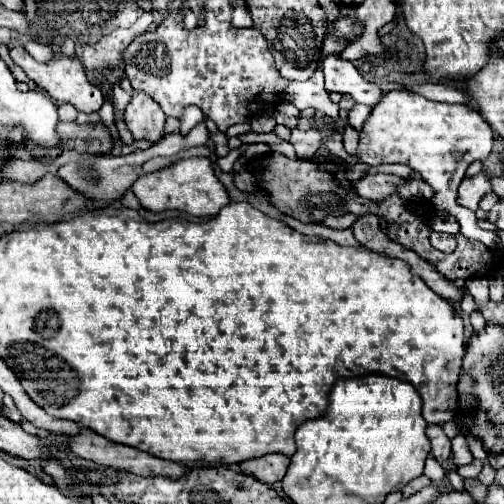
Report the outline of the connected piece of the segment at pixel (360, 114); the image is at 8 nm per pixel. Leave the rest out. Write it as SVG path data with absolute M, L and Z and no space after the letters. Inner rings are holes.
M354 105L352 109L350 109L350 125L356 129L356 131L360 131L362 129L362 123L368 119L368 115L370 115L370 107L366 107L366 105Z

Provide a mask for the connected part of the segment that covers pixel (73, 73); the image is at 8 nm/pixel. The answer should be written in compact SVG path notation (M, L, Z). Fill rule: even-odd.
M56 33L54 35L54 45L52 45L52 49L54 49L54 61L52 63L38 63L38 61L34 61L22 47L12 47L10 49L10 57L12 57L12 61L16 63L16 65L20 65L22 69L24 69L24 73L38 85L38 87L42 87L52 99L56 99L56 101L64 101L64 103L70 103L70 105L74 105L78 111L82 111L82 113L96 113L100 107L102 107L102 103L104 103L104 95L102 95L102 91L94 85L94 83L90 83L88 81L88 77L86 77L86 73L84 73L84 67L82 67L82 63L74 57L74 59L68 59L68 57L64 57L62 53L60 53L60 45L62 45L62 41L64 41L64 37L60 35L60 33Z

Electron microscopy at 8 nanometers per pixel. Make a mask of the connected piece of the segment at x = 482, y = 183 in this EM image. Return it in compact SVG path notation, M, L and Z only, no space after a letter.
M478 173L474 177L464 177L458 187L458 205L476 211L480 199L488 191L492 191L492 187L490 187L490 179L484 173Z

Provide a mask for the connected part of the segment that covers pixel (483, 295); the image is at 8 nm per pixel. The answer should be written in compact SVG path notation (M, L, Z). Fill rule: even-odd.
M475 276L466 280L466 289L474 297L476 303L486 303L489 297L489 282L487 276Z

